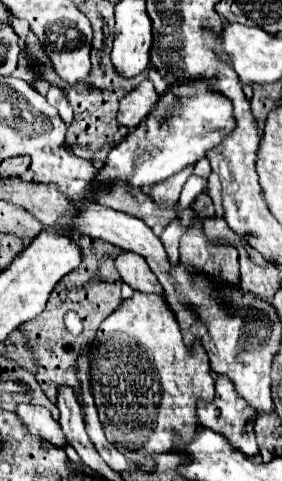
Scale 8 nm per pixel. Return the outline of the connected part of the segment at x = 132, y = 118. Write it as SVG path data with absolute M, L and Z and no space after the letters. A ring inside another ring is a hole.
M143 80L139 84L139 88L129 92L121 100L119 114L117 114L119 124L123 124L127 128L139 126L139 122L143 122L151 114L151 110L153 110L157 100L159 100L159 94L157 94L153 82L151 80Z

